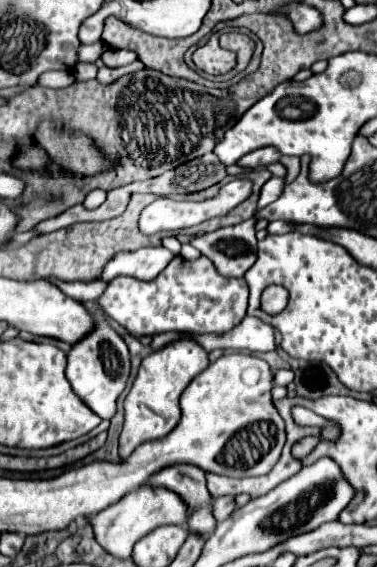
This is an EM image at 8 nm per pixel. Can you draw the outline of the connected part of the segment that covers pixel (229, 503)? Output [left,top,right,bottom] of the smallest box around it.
[213,496,235,522]

